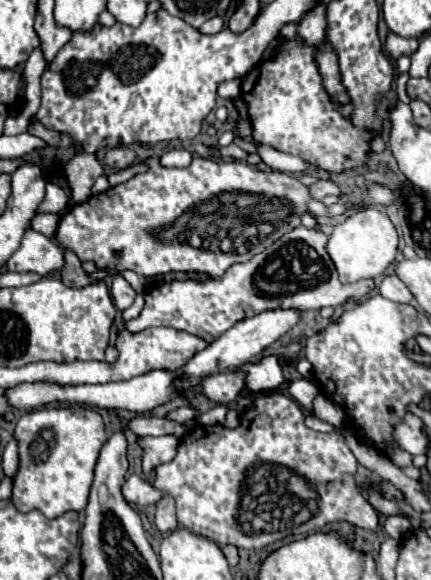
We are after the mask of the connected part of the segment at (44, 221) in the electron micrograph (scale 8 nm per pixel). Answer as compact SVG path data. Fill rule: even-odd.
M38 214L38 216L32 218L32 228L36 232L52 238L54 232L56 232L56 228L58 228L58 222L60 222L58 214Z

